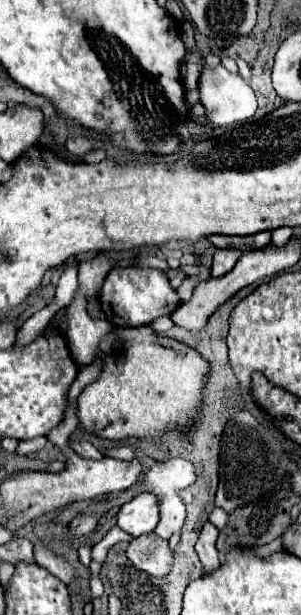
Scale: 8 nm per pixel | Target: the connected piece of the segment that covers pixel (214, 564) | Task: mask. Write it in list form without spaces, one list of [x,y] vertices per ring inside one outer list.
[[[206,523],[204,529],[200,531],[200,539],[196,541],[196,553],[198,553],[206,573],[212,573],[220,567],[218,551],[216,551],[216,539],[218,539],[218,529],[212,523]]]

